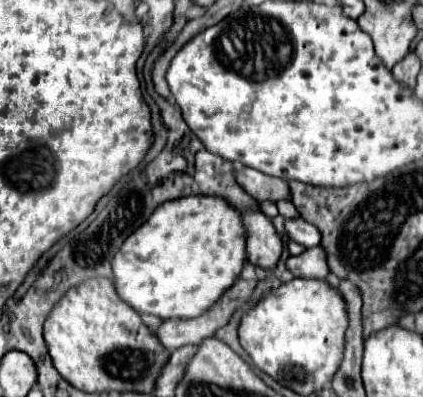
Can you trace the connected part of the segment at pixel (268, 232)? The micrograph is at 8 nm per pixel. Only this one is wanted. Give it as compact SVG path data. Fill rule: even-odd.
M244 210L242 220L248 230L248 262L264 270L276 268L282 256L282 238L278 236L270 218L266 218L262 212Z

